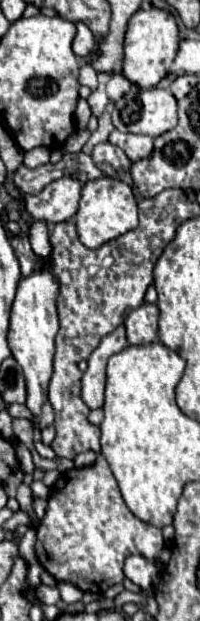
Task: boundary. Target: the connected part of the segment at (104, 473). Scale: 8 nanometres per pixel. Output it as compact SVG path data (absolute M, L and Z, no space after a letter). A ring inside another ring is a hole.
M97 456L93 466L87 468L73 468L69 472L63 472L57 482L49 488L49 500L47 500L47 512L41 518L37 526L37 544L35 554L39 564L57 580L57 582L71 582L83 592L103 594L113 584L123 582L123 562L127 556L139 554L147 560L155 562L163 550L163 534L161 528L155 528L131 514L131 510L125 506L121 492L117 488L117 480L107 466L105 456Z

